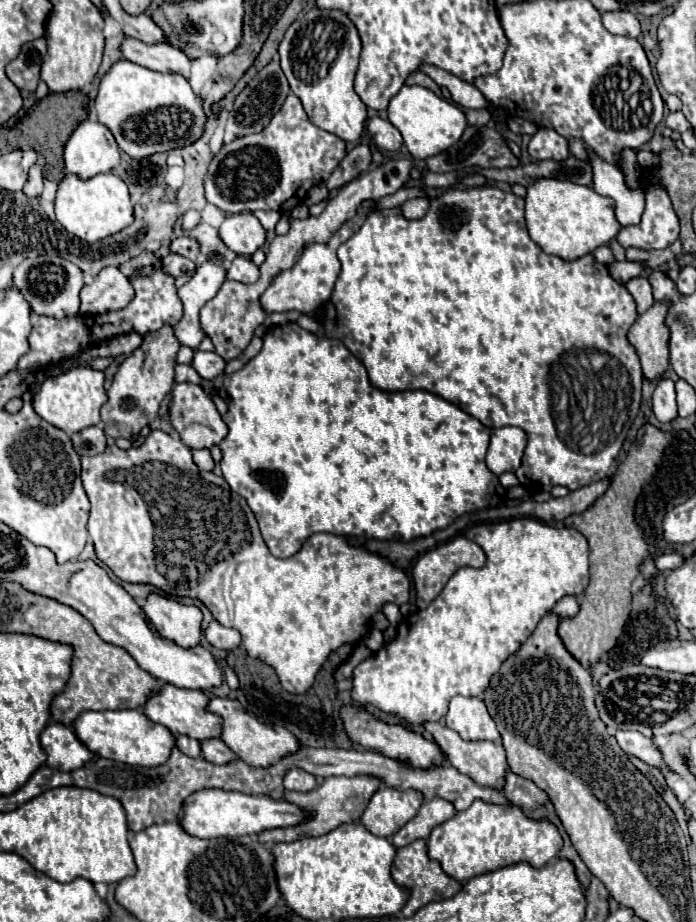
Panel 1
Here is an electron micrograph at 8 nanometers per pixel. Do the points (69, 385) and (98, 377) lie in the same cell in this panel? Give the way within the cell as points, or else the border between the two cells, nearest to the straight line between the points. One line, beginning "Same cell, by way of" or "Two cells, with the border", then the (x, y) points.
Same cell, by way of (75, 373), (89, 381)

